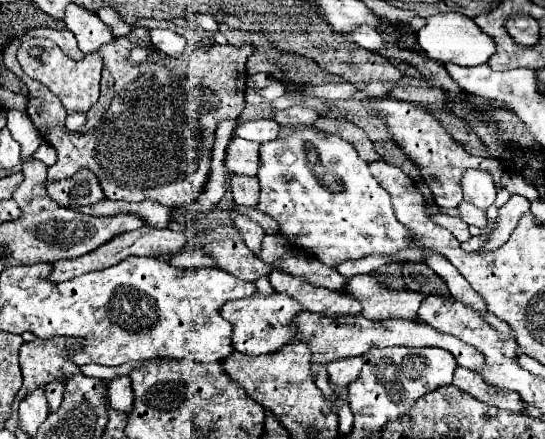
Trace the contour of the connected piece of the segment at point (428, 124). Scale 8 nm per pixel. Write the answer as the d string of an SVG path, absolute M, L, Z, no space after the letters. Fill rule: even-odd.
M377 100L373 104L375 110L381 112L383 120L389 126L389 136L401 146L401 150L421 168L421 174L427 182L427 186L431 188L437 206L445 208L445 210L453 210L459 206L459 202L463 200L463 192L461 192L461 174L465 168L473 168L473 160L469 158L467 150L451 138L451 134L439 124L439 120L425 112L415 108L413 104L401 102L401 100Z

